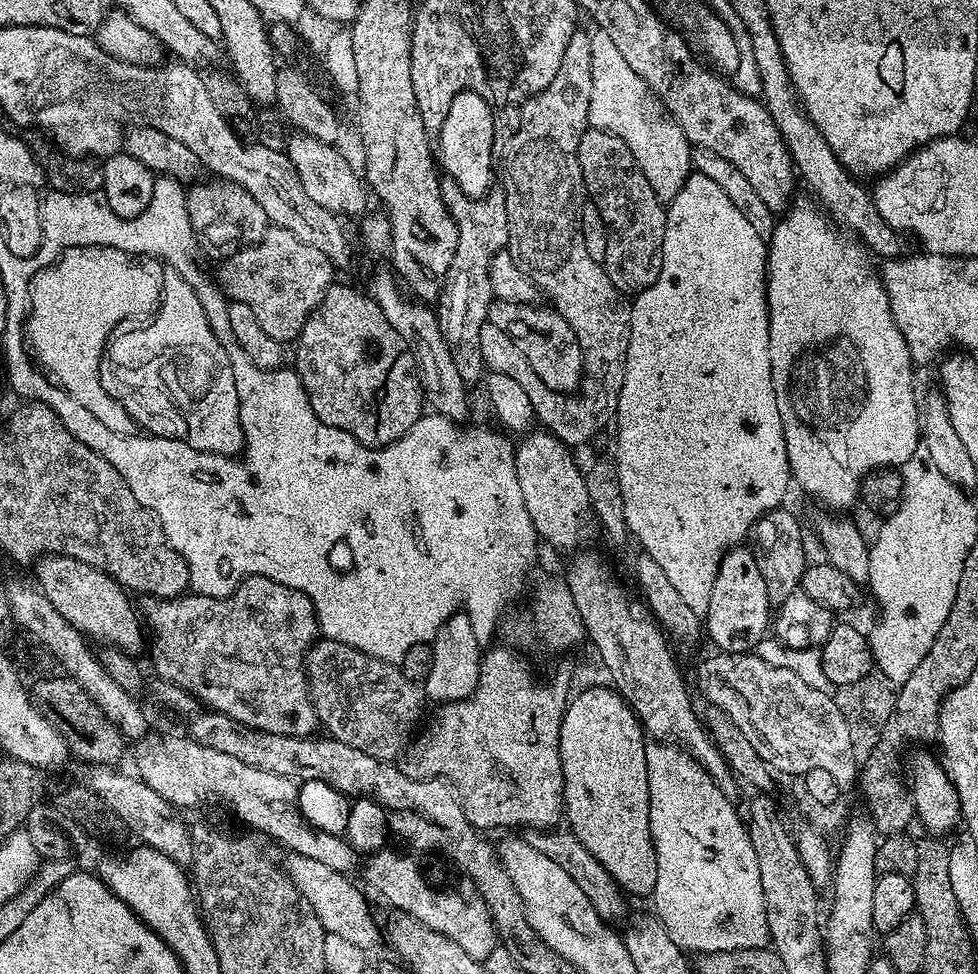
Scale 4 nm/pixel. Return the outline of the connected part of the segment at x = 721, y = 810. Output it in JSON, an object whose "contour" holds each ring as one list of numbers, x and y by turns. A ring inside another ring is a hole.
{"contour":[[660,742,649,743,646,747,646,778,650,786,650,834,658,858,658,882,654,886,650,900,651,903,656,903,654,912,660,923,663,924,666,934,670,934,673,942,688,954,730,952,765,947,769,943,770,937,766,922,766,902,762,894,762,878,758,874,758,854,754,854,754,846,750,846,745,821,742,819,741,813,739,816,735,812,736,808,732,802,729,803,730,797,722,794,722,790,714,782,711,774,689,752,679,746,665,746]]}

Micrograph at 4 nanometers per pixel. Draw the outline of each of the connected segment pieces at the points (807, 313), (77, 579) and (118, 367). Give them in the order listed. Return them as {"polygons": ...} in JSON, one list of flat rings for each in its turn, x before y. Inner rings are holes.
{"polygons":[[[804,204,801,208,789,207,775,221,772,235,767,241,768,270,766,287,768,290,768,333,772,362,772,381,778,402,778,414,782,418,782,428,786,438,788,471,791,479,808,496,821,500,828,508,848,508,860,500,860,483,877,470,896,470,917,455,916,447,922,444,922,408,916,404,916,376,912,355,906,346,906,338,894,322,886,290,882,286,877,269,872,268,873,257,859,239,845,234,819,207]],[[41,556,35,561,34,568,37,580,35,583,44,596,50,598,50,606,54,606,54,610,58,610,58,614,62,614,62,618,66,618,70,626,74,626,93,641,101,640,99,642,101,645,120,648,129,654,137,654,136,652,142,651,143,648,145,651,146,628,142,623,141,613,137,605,136,608,132,605,133,597,114,578,86,562,78,562,69,556]],[[173,268,164,269,160,306,144,323,148,322,109,340,100,360,100,381,106,394,122,405,145,433,185,440,200,452,239,457,244,450,244,431,232,359,220,340,214,338,198,294]]]}

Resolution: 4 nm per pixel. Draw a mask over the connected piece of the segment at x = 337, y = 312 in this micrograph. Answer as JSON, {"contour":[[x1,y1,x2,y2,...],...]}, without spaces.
{"contour":[[333,283,322,302,310,314,306,326,302,326,294,347,294,370,304,384,314,414,326,426,346,430,346,434,368,448,385,448,395,440,401,440,410,426,420,419,426,401,420,391,420,378,416,374,414,358,402,334,398,334,398,330,386,322,386,314,382,314,367,291,359,292,348,284]]}

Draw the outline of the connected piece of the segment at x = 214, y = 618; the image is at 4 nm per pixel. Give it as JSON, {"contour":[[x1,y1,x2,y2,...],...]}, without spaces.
{"contour":[[247,576,230,595,222,598,185,594,176,596,172,600,148,598,143,603,142,616,150,629,152,664,156,667,155,675,159,679,174,682,178,686,182,686,182,690,190,690,190,694,194,694,205,709,221,712,223,716,229,716,234,723,242,724,245,728,254,728,257,732,269,732,270,734,282,734,283,736,311,737,315,733,312,731,318,728,318,717,311,702,311,695,308,692,308,673,305,669,305,657,308,655,309,648,318,640,320,623,316,621,316,608,306,594,282,586,278,581,265,576]]}

